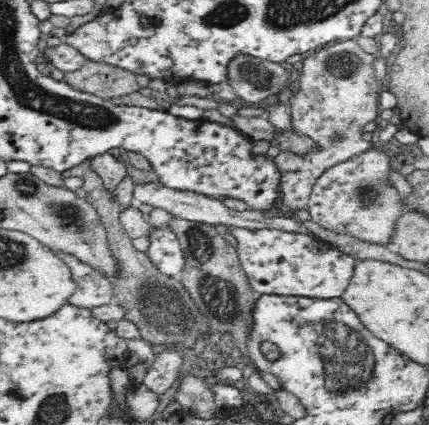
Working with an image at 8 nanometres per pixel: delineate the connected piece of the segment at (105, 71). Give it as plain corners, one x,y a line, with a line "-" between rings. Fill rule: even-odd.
88,61
77,70
64,74
64,81
73,88
110,99
139,90
137,73
109,62

